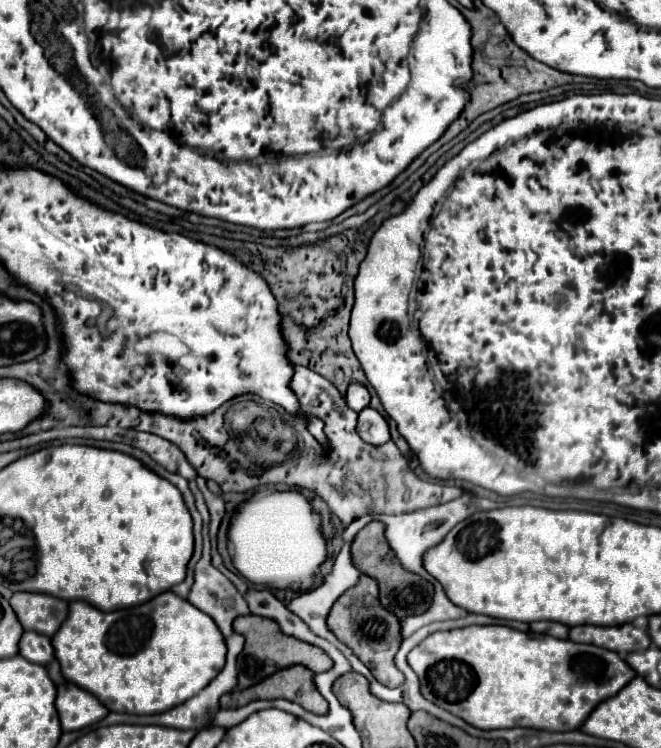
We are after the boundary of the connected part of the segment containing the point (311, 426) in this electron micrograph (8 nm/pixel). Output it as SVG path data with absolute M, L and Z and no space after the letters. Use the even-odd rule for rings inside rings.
M311 417L308 419L308 432L320 440L322 444L326 444L326 436L324 436L324 422L316 417Z

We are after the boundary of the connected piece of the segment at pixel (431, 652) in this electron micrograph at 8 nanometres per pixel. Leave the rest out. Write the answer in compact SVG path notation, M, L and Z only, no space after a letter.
M466 626L428 636L408 654L408 664L420 676L422 692L434 704L450 710L480 730L526 726L536 730L576 730L606 698L616 696L636 672L612 650L552 636L532 636L508 626Z

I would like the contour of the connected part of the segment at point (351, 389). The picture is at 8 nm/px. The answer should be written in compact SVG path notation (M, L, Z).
M350 384L348 386L348 392L346 392L346 404L348 408L352 408L354 412L360 412L364 410L368 404L370 404L370 394L364 386L360 384Z

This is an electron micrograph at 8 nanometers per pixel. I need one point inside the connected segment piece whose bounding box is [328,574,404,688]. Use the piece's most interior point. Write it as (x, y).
(374, 634)

